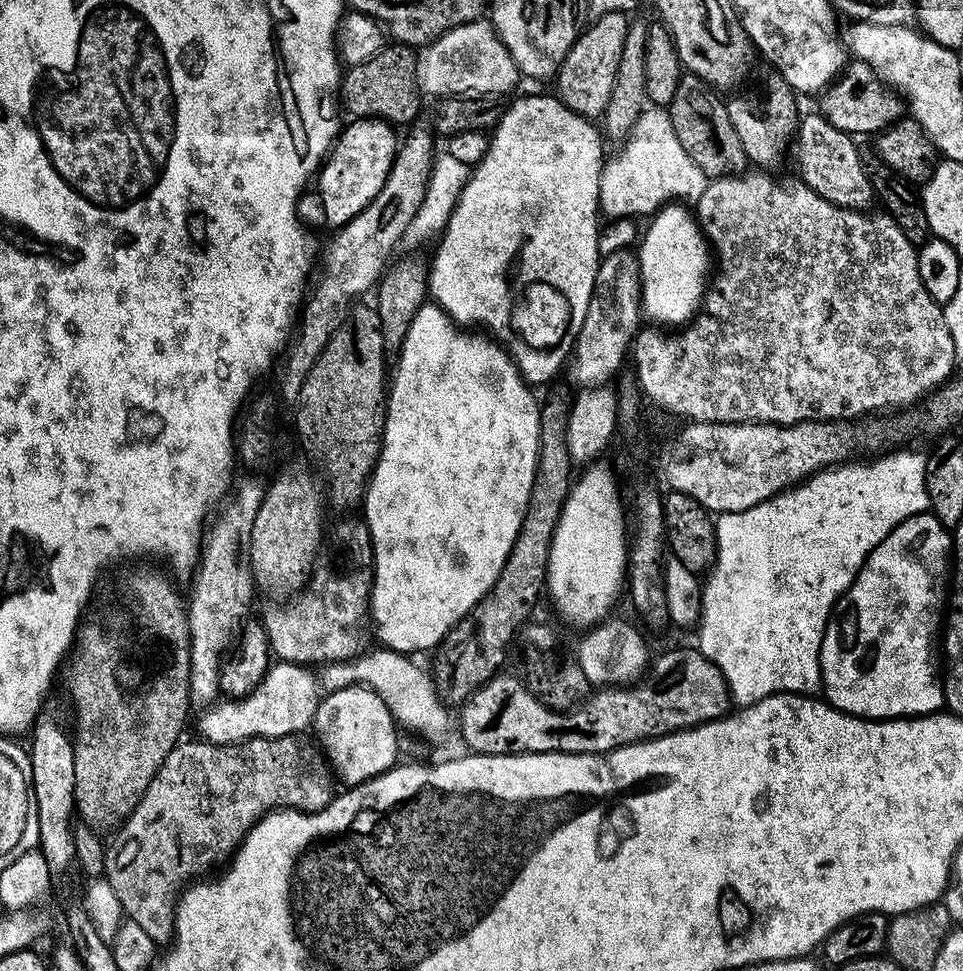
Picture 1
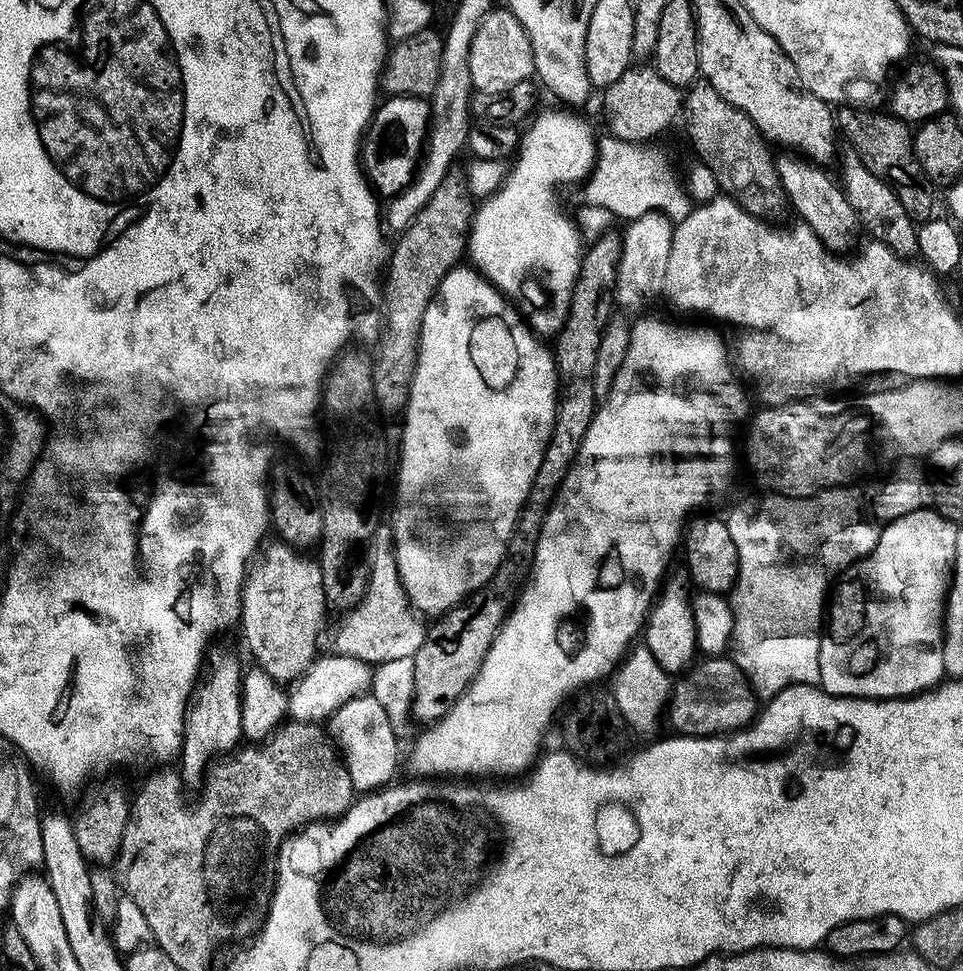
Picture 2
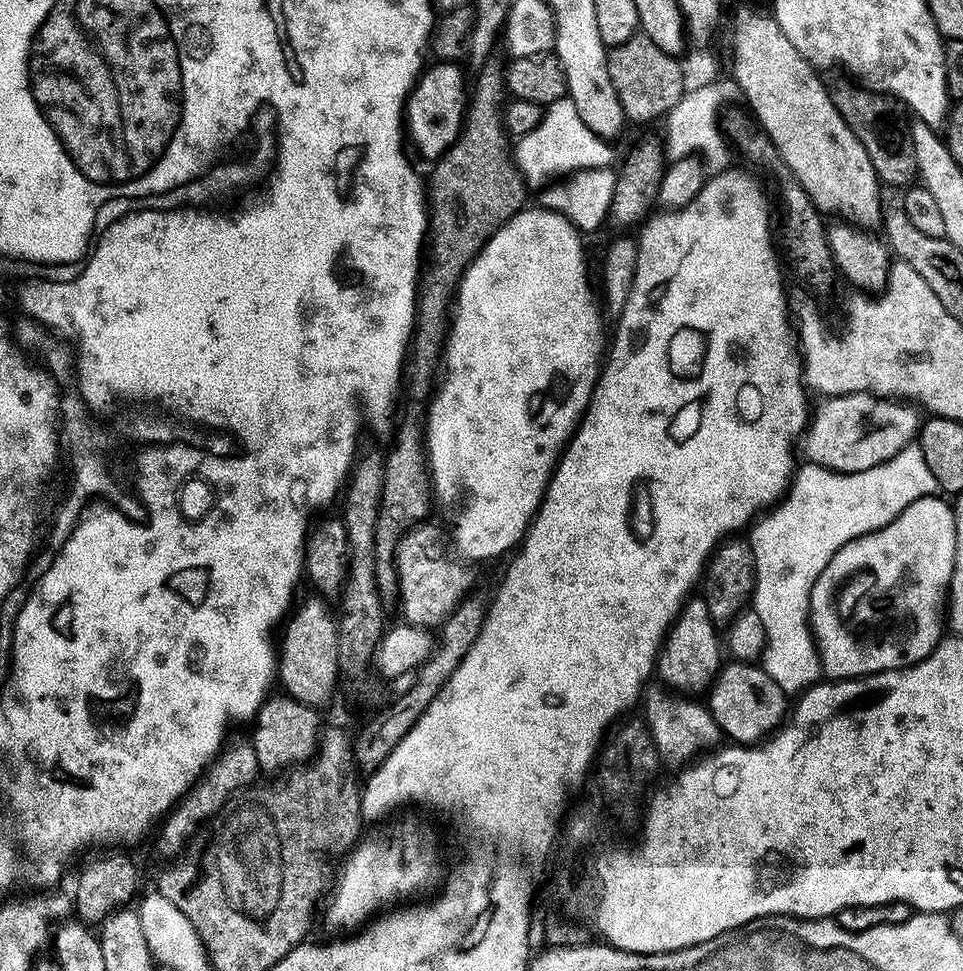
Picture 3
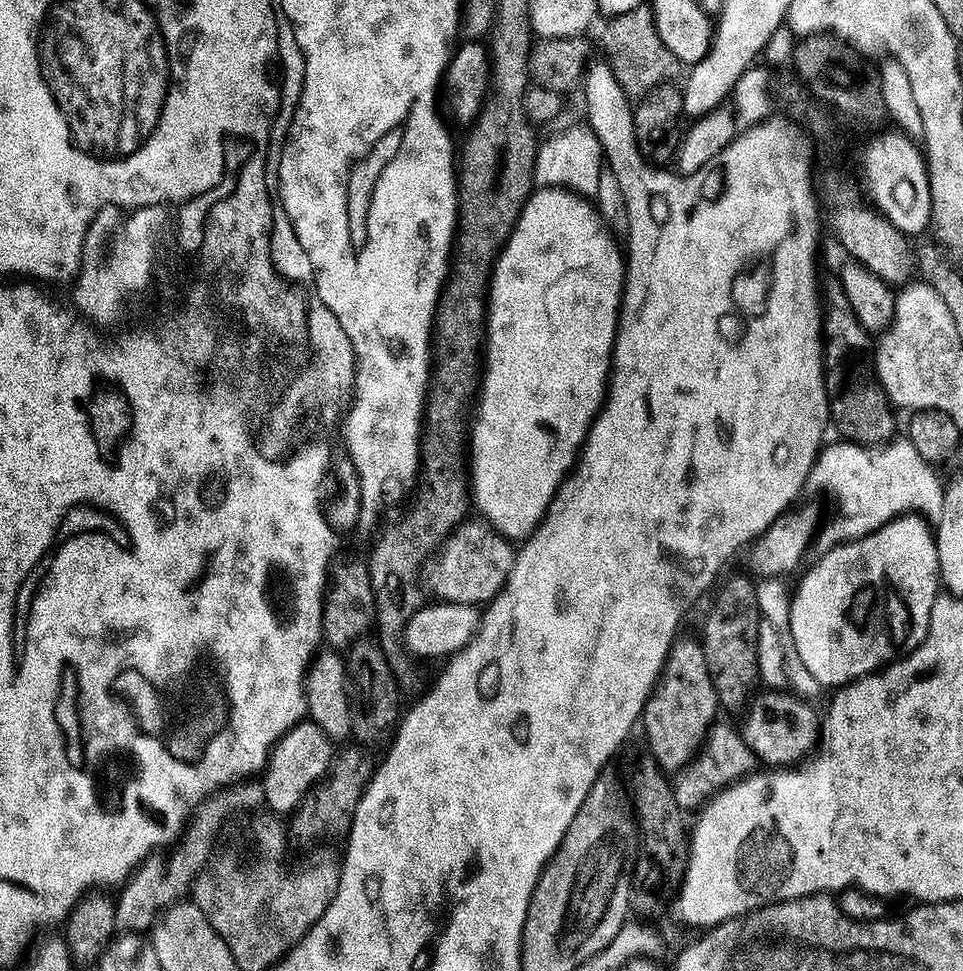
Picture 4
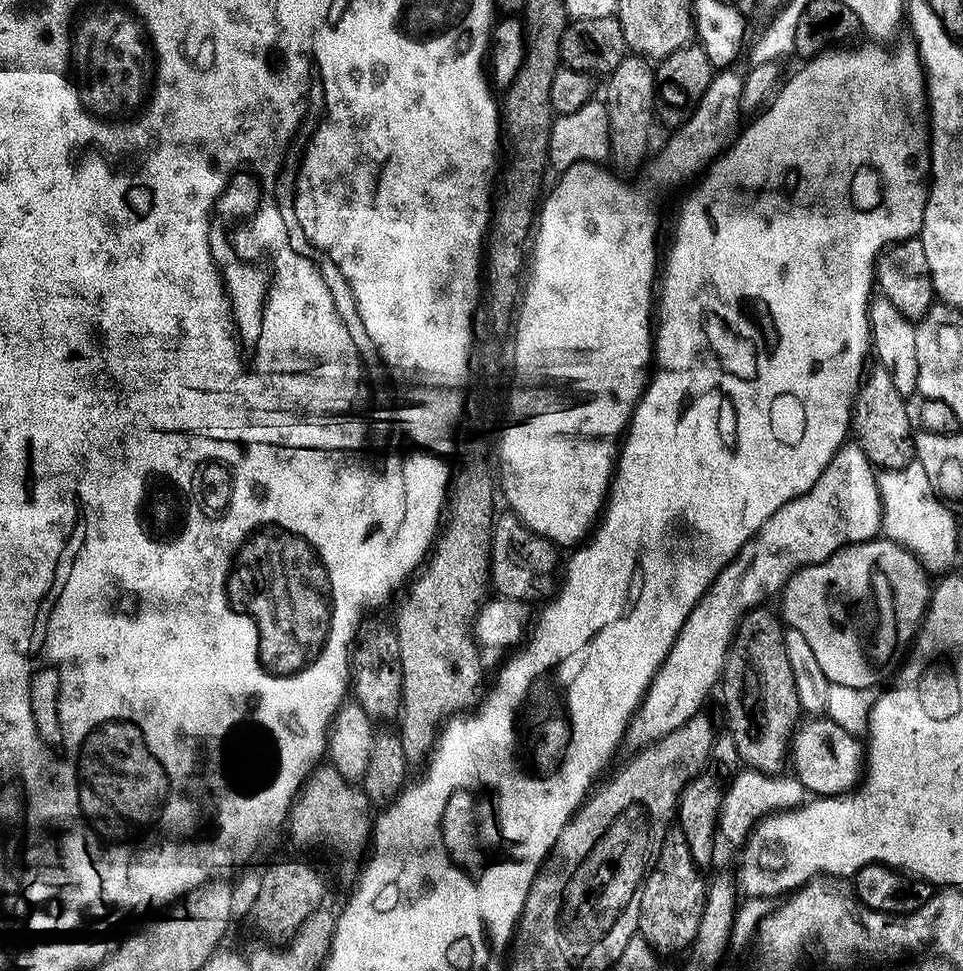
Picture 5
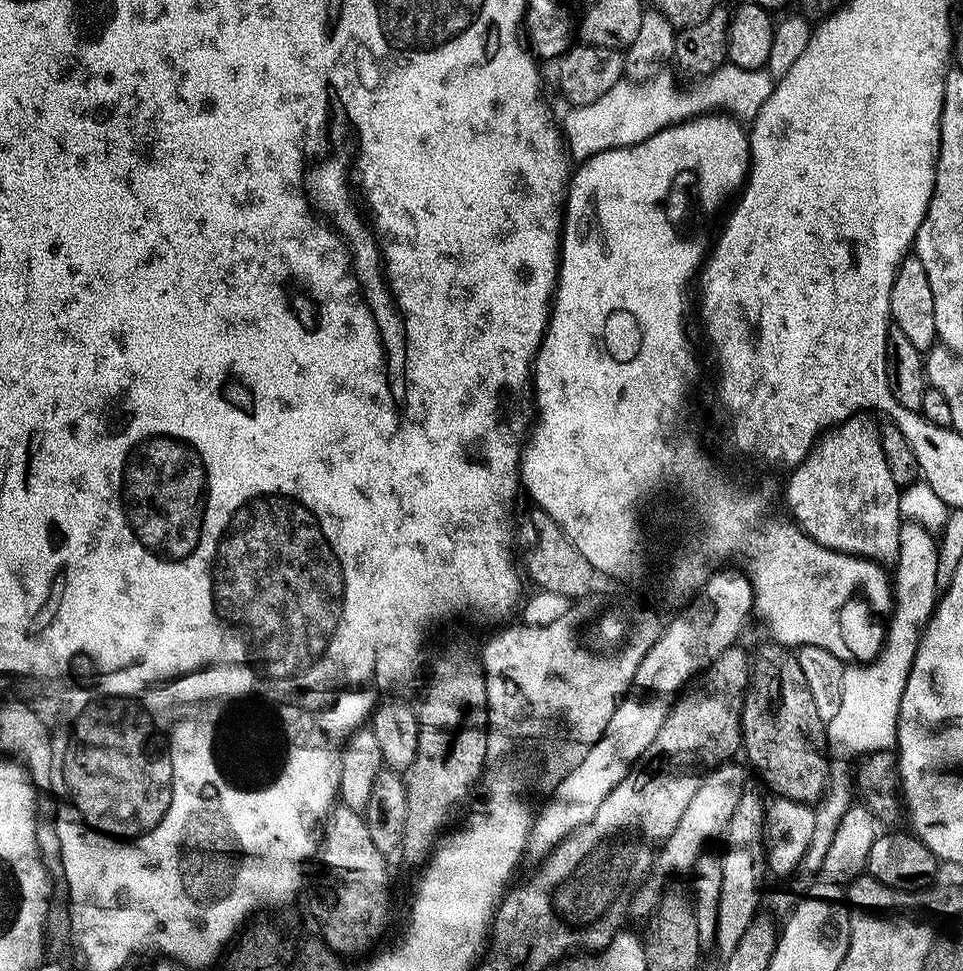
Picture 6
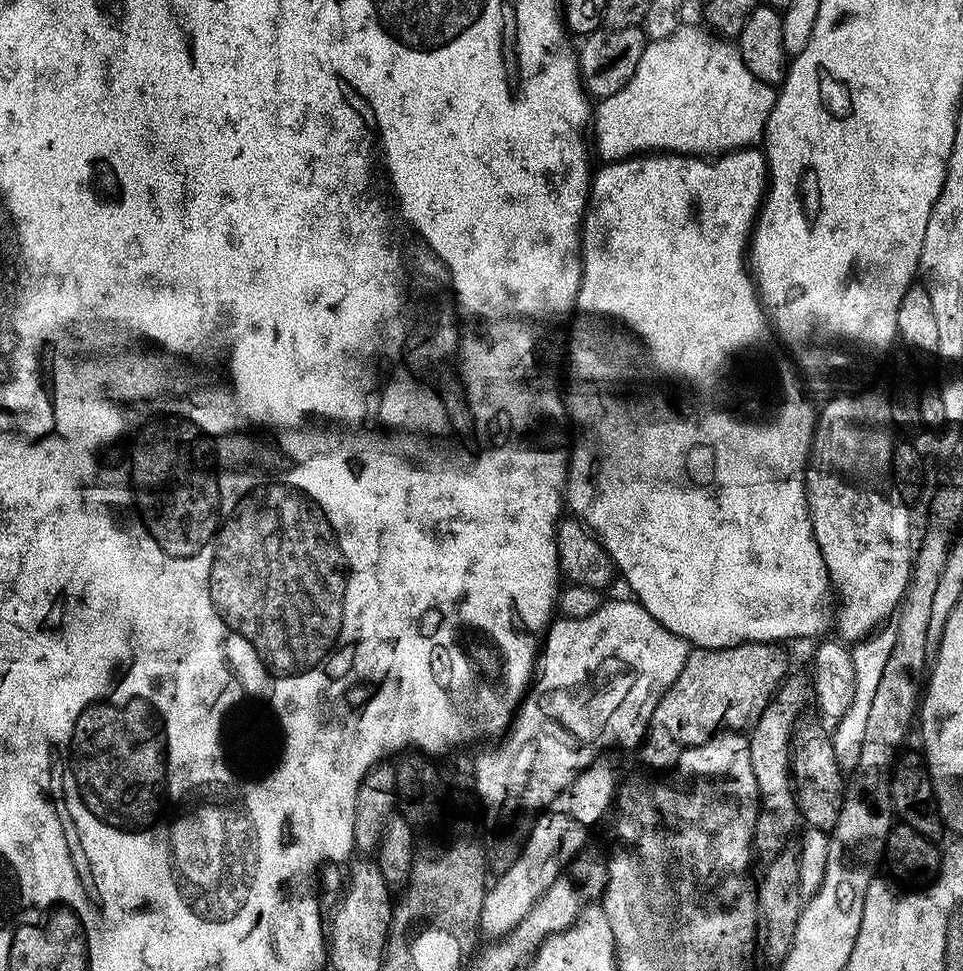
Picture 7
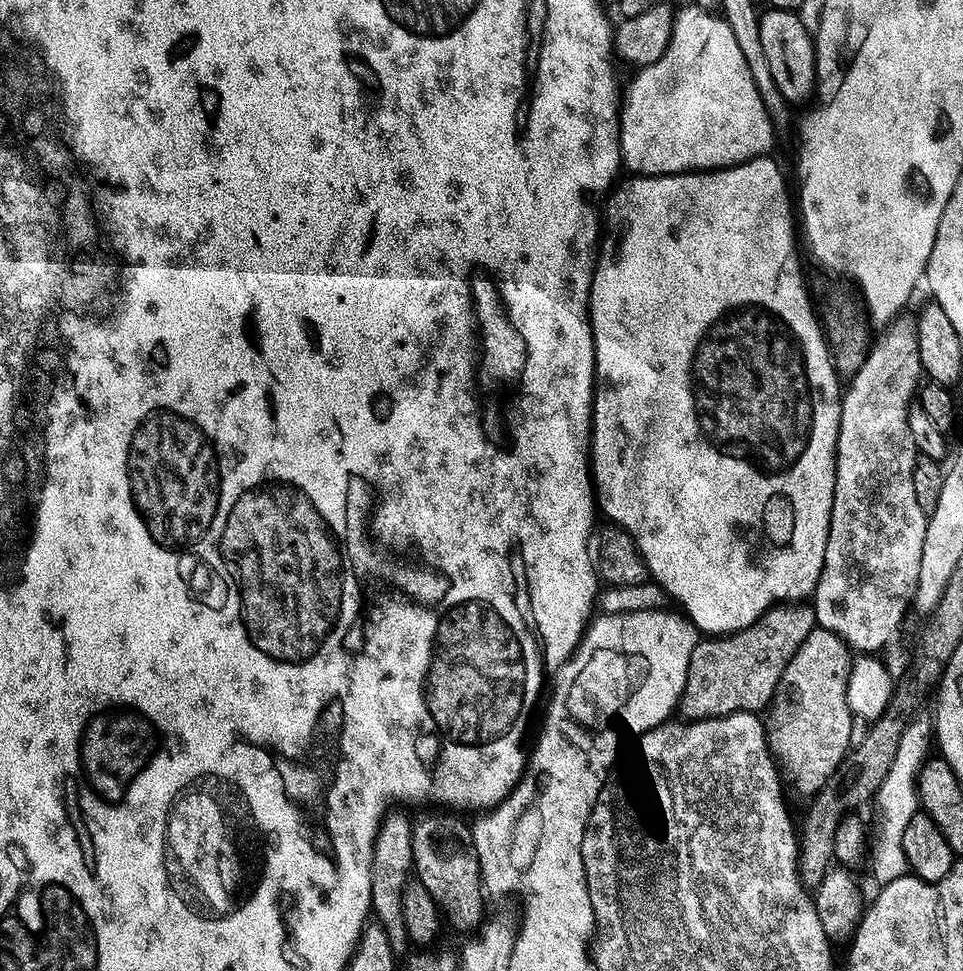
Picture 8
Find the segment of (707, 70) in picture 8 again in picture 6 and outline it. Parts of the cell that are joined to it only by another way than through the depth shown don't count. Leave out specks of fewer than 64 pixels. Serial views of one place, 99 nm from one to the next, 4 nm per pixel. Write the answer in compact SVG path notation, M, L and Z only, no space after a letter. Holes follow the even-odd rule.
M728 62L714 67L689 88L679 88L674 77L662 74L656 74L643 83L621 82L596 102L573 107L569 116L562 120L570 137L571 155L575 159L577 156L577 161L583 162L588 157L611 148L629 148L631 144L642 142L664 128L669 128L671 124L683 124L717 110L741 122L755 121L766 98L770 98L774 80L767 71L748 71L741 68L739 72L735 72L735 66Z

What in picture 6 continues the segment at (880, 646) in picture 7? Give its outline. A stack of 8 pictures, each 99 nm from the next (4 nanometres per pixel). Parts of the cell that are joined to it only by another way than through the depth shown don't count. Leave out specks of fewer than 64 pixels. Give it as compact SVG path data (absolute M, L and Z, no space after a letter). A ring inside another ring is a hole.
M903 521L899 530L899 554L894 561L893 610L889 617L884 647L866 664L847 665L840 674L840 710L827 723L829 743L857 756L889 751L896 745L901 696L920 645L922 629L935 612L940 591L936 584L938 542L931 531L914 521Z

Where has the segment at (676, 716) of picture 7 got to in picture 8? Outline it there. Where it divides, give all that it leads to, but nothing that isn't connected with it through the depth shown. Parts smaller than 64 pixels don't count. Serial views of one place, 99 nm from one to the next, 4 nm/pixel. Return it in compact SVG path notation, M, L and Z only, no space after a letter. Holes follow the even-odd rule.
M776 604L750 626L729 632L726 636L700 638L690 654L689 672L686 674L684 692L678 705L679 715L685 721L695 721L730 715L736 711L763 713L773 702L787 664L794 658L802 642L806 641L806 636L816 627L815 609L811 605L804 606L806 605Z

